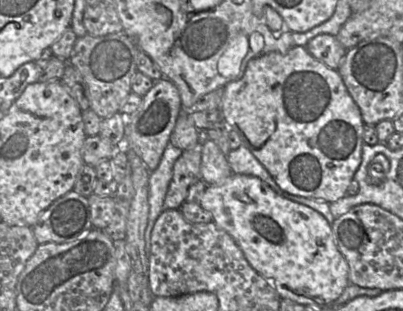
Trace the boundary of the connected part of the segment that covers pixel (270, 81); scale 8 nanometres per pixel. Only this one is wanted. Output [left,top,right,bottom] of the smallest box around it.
[220,45,365,203]

